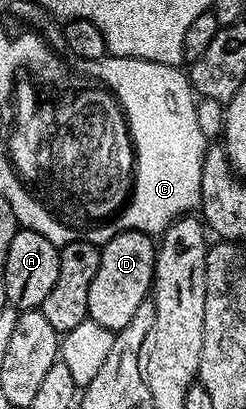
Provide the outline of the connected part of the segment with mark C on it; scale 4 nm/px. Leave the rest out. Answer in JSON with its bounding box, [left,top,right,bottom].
[84,57,208,247]

